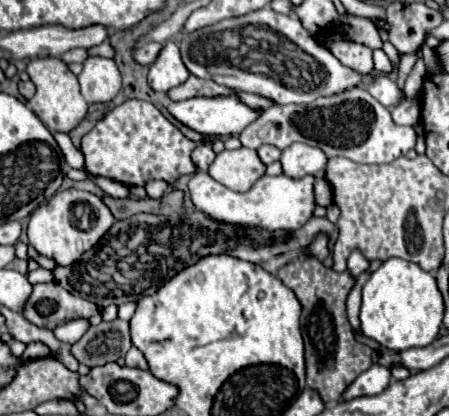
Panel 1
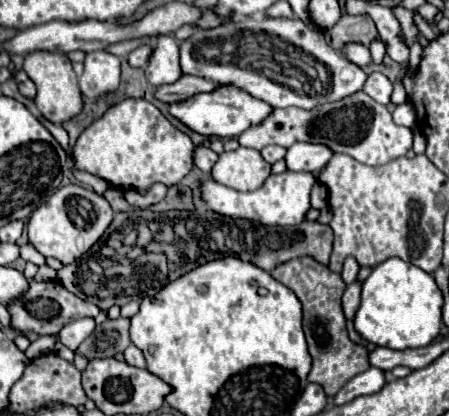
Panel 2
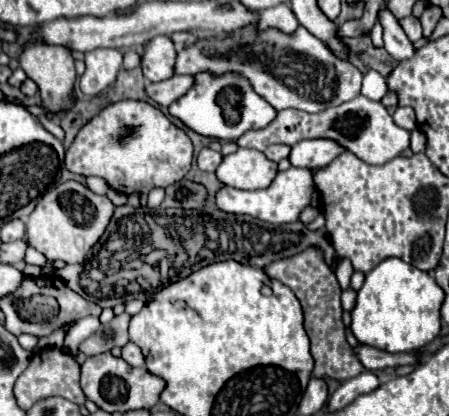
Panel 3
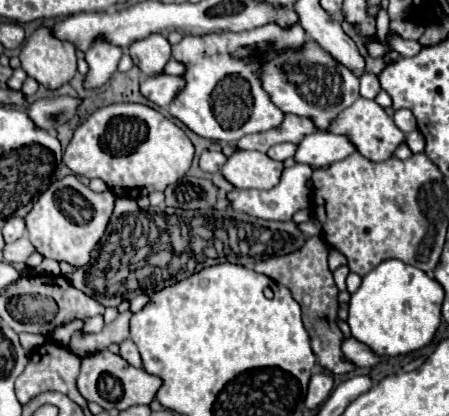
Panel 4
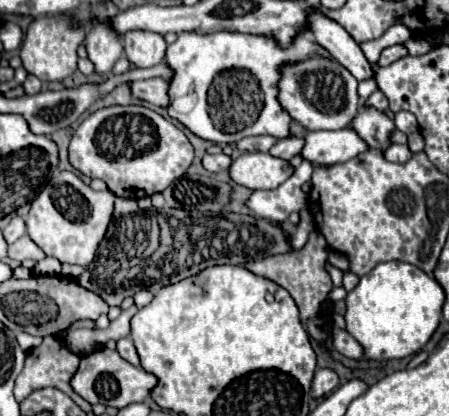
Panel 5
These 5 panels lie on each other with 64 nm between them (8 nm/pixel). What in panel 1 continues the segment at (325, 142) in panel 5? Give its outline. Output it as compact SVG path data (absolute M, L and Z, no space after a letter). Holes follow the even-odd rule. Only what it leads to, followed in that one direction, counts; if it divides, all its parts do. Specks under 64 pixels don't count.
M292 144L286 150L282 150L280 164L282 172L290 178L304 178L308 174L318 174L326 168L328 158L320 148L312 148L308 144Z

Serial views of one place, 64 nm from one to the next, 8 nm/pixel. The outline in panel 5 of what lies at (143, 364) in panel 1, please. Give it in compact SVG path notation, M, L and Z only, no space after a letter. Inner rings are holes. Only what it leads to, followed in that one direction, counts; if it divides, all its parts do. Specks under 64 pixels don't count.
M124 338L118 342L118 354L128 360L132 366L140 366L140 360L138 360L138 354L136 354L136 348L134 348L134 342L130 338Z

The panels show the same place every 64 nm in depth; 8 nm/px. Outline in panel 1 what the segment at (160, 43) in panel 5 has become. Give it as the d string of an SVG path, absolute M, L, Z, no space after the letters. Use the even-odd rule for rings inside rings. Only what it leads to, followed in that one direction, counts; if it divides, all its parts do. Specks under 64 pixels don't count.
M168 40L164 44L164 52L160 52L156 62L150 66L148 84L156 92L168 92L170 88L184 84L188 80L188 76L190 76L190 72L180 58L178 44Z

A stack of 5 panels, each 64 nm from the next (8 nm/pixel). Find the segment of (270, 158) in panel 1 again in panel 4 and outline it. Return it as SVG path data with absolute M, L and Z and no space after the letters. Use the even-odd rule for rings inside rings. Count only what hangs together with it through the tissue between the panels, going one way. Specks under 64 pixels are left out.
M284 142L284 144L274 144L266 154L268 154L272 160L280 160L280 162L284 162L286 158L292 158L294 152L296 152L296 146Z

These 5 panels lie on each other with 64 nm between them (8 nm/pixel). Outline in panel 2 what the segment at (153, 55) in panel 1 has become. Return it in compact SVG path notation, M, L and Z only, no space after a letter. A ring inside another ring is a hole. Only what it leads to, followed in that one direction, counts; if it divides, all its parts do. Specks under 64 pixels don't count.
M140 46L140 48L136 48L136 50L128 56L130 66L140 66L140 68L144 68L144 66L148 64L148 58L150 58L152 50L154 50L152 46Z

